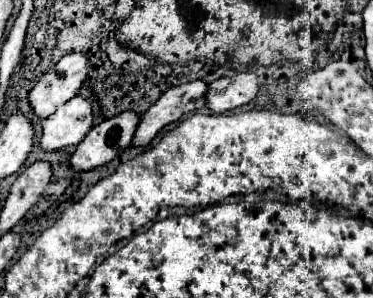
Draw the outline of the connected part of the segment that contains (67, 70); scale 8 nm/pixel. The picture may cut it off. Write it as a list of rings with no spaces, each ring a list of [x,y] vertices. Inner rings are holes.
[[[80,52],[64,56],[52,70],[48,70],[30,90],[30,108],[38,118],[48,118],[60,104],[76,96],[80,84],[86,80],[88,58]]]

